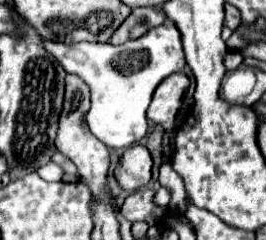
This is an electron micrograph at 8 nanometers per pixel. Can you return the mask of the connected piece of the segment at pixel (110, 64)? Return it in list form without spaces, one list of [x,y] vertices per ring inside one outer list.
[[[168,17],[162,25],[158,25],[158,29],[150,29],[150,33],[122,45],[88,41],[62,45],[56,41],[44,41],[42,37],[42,47],[60,61],[66,73],[74,73],[86,81],[92,99],[86,119],[88,127],[112,149],[126,149],[146,135],[146,109],[152,101],[154,89],[162,83],[162,79],[182,71],[186,65],[178,27]]]

